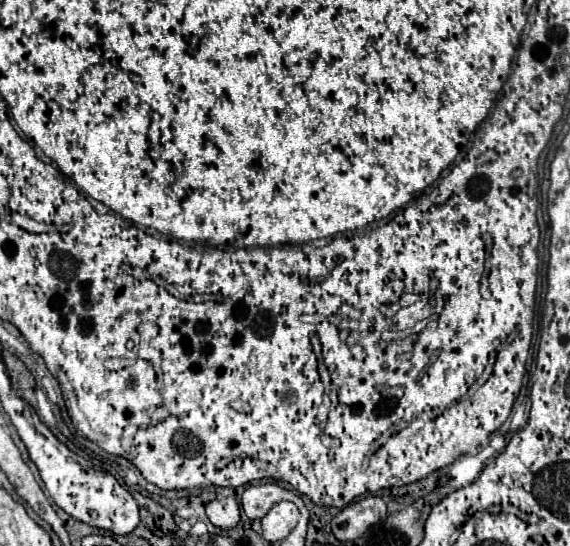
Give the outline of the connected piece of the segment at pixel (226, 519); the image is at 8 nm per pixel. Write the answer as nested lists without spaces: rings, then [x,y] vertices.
[[[220,498],[206,504],[206,514],[210,522],[222,530],[232,528],[240,522],[240,508],[234,498]]]

